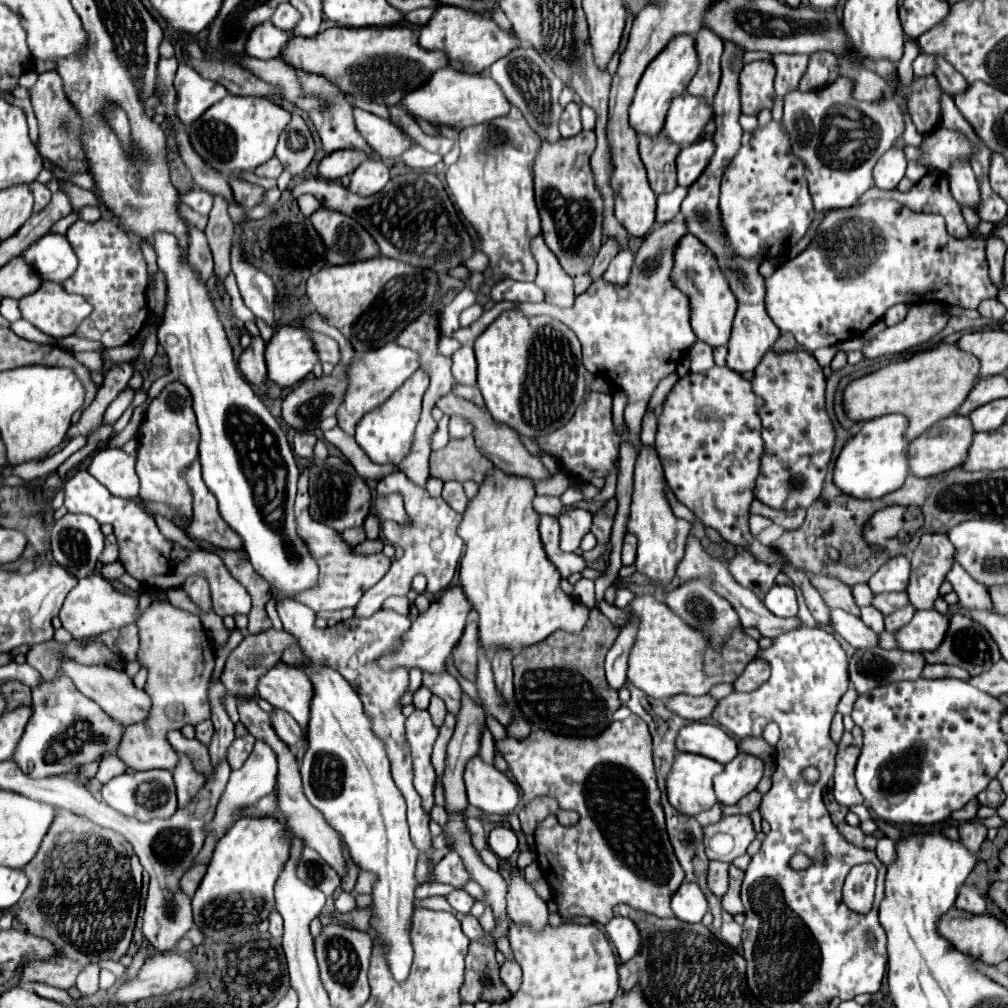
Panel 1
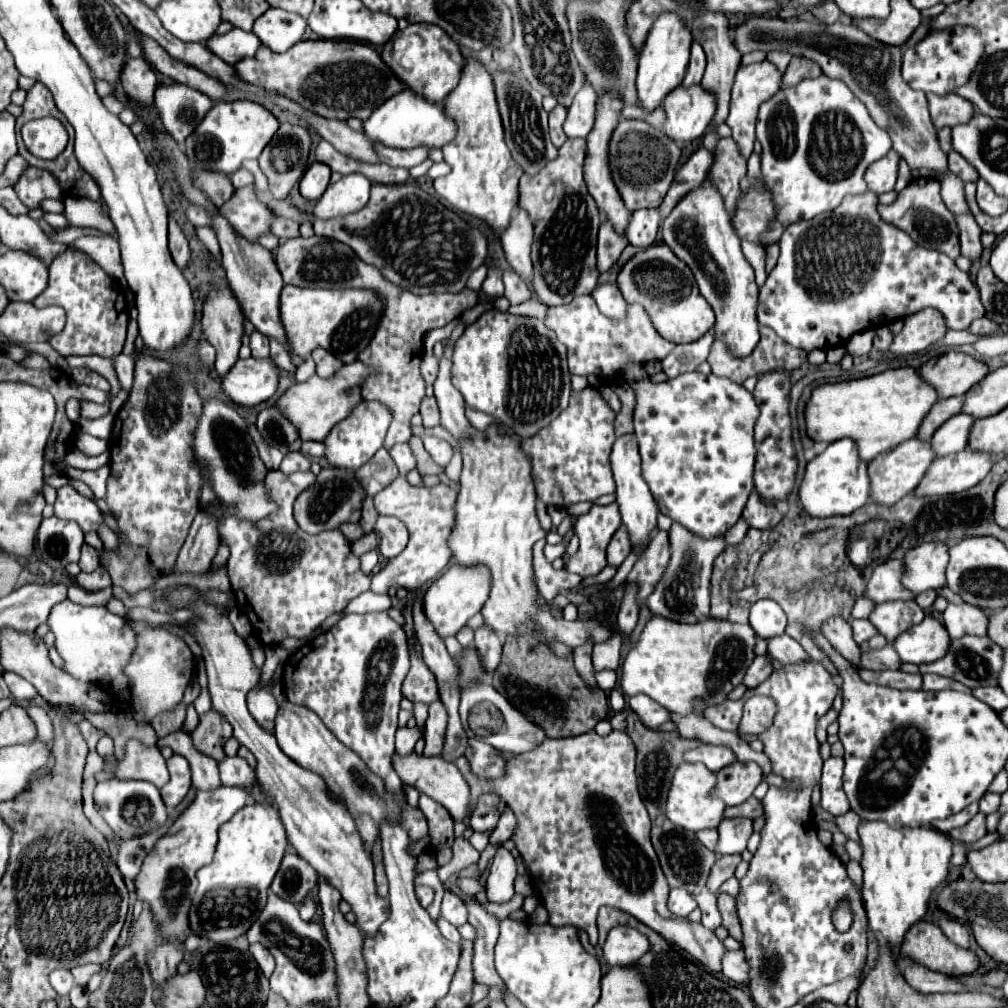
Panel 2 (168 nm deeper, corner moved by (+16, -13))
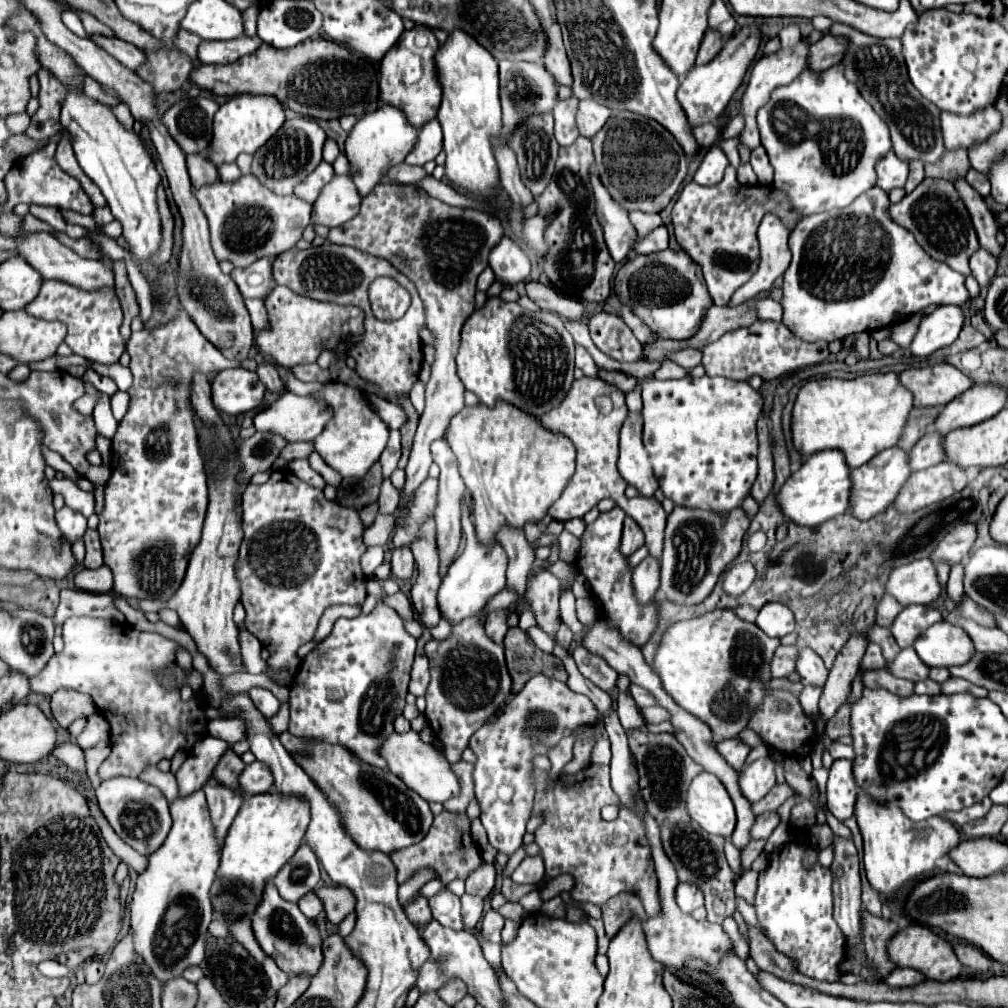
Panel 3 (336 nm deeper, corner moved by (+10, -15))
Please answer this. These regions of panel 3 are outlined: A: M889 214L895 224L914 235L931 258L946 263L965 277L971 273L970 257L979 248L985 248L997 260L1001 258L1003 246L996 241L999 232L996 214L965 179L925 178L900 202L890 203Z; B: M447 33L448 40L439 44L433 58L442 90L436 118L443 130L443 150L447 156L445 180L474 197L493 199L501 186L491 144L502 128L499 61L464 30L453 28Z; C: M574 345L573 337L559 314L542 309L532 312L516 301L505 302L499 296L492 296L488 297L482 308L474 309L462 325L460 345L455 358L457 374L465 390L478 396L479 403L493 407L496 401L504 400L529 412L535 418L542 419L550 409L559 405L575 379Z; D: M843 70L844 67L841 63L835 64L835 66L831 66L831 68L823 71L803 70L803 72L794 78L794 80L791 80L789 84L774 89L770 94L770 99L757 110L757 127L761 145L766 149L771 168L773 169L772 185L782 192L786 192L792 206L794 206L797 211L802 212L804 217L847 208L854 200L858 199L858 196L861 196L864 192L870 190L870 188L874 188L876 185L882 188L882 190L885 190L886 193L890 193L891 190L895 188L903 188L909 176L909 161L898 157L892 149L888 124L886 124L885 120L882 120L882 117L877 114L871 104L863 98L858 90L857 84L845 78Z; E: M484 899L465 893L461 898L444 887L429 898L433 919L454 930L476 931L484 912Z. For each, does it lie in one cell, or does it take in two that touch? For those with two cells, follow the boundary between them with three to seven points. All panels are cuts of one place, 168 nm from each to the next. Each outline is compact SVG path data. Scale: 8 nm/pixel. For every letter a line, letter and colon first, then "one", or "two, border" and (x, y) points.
A: two, border (953, 181), (953, 185), (957, 189), (960, 199), (970, 216), (981, 247)
B: one
C: one
D: two, border (891, 149), (886, 151), (874, 164), (876, 184)
E: two, border (460, 898), (460, 915), (464, 928)

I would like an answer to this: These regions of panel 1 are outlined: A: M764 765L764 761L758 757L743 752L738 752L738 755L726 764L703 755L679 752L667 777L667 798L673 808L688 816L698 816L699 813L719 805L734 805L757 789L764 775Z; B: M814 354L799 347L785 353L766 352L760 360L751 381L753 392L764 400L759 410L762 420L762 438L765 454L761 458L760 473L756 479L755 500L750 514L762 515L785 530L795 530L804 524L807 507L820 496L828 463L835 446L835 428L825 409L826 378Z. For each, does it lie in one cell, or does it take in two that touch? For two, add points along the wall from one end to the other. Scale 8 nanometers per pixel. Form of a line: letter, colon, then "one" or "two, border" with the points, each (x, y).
A: two, border (725, 764), (722, 771), (712, 779), (715, 797), (721, 804)
B: two, border (755, 500), (759, 499), (773, 508), (806, 508)

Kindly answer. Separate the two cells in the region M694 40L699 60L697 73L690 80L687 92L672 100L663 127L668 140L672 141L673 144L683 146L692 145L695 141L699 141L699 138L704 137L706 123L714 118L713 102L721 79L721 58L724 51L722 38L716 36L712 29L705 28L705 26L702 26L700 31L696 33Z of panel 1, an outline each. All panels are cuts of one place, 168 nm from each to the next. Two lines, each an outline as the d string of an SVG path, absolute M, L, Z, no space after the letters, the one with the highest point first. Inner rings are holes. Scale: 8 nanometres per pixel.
M702 26L694 37L699 66L690 80L687 92L701 97L707 104L713 104L721 79L721 58L724 51L722 38L712 29Z
M684 92L670 104L663 127L665 136L673 144L692 145L704 137L704 127L708 121L712 121L714 114L713 104Z

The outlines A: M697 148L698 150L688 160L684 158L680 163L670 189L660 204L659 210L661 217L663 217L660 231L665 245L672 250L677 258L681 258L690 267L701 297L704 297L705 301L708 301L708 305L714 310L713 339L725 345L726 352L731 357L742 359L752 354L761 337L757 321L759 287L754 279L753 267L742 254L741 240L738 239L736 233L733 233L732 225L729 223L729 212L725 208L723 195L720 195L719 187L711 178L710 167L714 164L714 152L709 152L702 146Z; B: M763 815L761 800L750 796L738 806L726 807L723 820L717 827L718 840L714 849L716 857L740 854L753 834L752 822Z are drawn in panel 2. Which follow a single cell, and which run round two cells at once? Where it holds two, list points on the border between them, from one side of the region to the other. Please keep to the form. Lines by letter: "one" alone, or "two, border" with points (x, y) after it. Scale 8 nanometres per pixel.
A: two, border (709, 172), (697, 186), (690, 189), (672, 207), (669, 213), (663, 217)
B: two, border (723, 819), (746, 817), (753, 820)

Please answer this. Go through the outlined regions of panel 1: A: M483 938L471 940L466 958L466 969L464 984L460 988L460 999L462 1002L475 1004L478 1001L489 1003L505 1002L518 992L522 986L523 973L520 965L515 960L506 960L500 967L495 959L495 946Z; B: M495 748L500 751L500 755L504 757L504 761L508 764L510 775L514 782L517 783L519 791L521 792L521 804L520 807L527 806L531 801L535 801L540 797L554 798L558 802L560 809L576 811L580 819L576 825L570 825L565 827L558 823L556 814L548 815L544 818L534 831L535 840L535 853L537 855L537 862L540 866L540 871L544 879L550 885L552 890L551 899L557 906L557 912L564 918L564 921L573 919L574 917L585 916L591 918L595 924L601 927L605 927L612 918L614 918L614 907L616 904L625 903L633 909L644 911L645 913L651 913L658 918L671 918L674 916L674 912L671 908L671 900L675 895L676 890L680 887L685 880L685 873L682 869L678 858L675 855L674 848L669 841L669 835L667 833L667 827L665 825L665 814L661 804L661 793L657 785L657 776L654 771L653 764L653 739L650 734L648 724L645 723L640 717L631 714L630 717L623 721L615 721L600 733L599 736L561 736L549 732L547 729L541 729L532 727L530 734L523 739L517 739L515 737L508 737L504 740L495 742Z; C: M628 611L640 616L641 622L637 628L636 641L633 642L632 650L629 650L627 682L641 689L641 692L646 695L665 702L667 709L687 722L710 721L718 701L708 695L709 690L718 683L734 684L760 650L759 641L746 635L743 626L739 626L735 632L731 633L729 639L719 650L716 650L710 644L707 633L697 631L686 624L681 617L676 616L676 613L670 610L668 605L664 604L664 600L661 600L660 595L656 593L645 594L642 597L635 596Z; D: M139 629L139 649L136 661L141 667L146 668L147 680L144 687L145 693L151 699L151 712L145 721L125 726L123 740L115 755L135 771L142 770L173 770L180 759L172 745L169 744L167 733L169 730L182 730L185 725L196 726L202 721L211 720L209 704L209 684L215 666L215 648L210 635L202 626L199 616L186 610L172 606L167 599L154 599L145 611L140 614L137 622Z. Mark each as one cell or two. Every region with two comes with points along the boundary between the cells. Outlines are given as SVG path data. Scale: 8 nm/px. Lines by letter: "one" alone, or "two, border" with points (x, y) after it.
A: two, border (500, 967), (498, 971), (499, 979), (511, 996)
B: one
C: two, border (707, 694), (691, 696), (681, 692), (669, 696), (664, 701)
D: one

